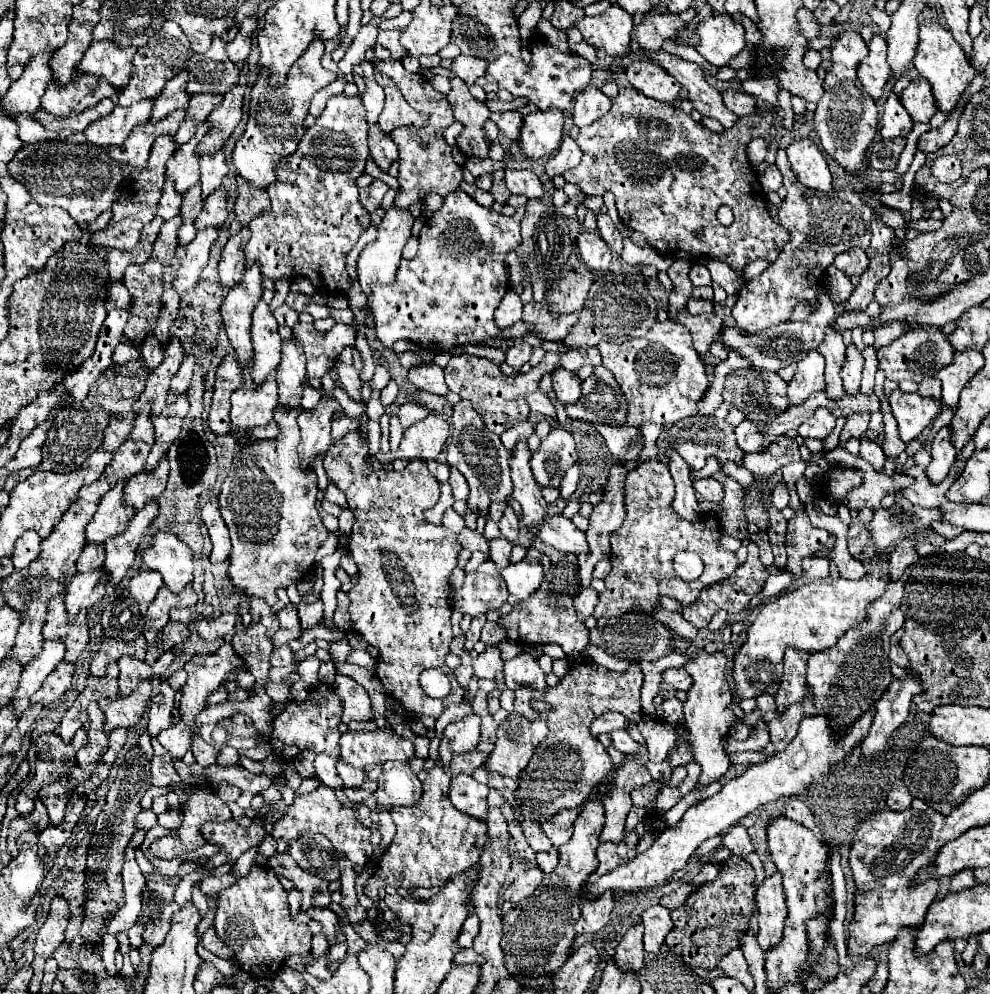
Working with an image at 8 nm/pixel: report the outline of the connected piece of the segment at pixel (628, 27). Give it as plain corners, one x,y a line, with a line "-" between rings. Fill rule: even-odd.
612,4
600,16
586,16
576,24
590,46
602,48
610,56
626,56
630,52
632,26
632,16
618,8
618,4

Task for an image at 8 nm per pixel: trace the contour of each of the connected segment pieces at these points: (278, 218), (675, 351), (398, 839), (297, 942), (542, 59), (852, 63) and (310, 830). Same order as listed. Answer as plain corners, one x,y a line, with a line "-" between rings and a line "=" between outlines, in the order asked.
334,94
326,110
318,116
316,124
306,130
304,138
298,144
298,150
290,154
282,164
276,164
276,182
270,184
270,212
262,212
256,216
250,226
250,240
244,248
246,262
260,262
262,274
268,278
294,278
294,276
308,276
312,284
320,292
345,294
349,291
349,276
346,271
346,254
354,248
360,234
370,226
370,214
360,206
356,178
364,172
364,164
368,158
368,122
366,110
362,104
362,96
346,96
=
666,320
666,322
656,322
650,332
642,338
636,338
632,342
624,344
612,344
612,342
600,342
598,350
602,354
602,364
616,376
620,390
624,392
628,400
628,426
640,426
642,422
656,422
660,426
672,426
674,422
698,414
696,402
704,396
708,390
710,382
706,376
704,360
694,352
692,348
692,336
682,328
678,322
=
432,768
428,778
422,782
424,786
424,794
420,798
418,804
408,806
408,808
392,808
392,820
396,824
396,836
390,842
388,850
384,852
384,856
378,860
374,876
366,882
364,892
376,902
378,900
378,892
380,888
384,888
384,884
388,884
390,888
432,888
432,886
444,886
450,878
462,874
464,870
472,868
474,864
478,864
480,854
482,854
482,846
486,842
486,822
484,820
474,820
474,816
466,816
464,812
458,812
448,798
448,784
450,784
450,776
440,768
=
252,866
234,886
220,892
214,928
220,940
234,950
240,968
248,974
256,974
256,978
266,978
272,972
276,974
284,958
292,954
310,954
310,928
308,924
294,922
288,906
288,892
282,888
274,870
266,866
=
540,36
534,38
530,52
532,52
530,66
526,66
522,60
516,60
512,56
500,56
494,64
488,66
488,74
502,88
510,90
514,96
530,98
530,104
536,104
540,110
546,108
558,108
562,112
568,110
574,102
574,96
578,96
578,92
582,92
582,88
590,84
590,74
592,74
590,64
580,56
564,56
=
844,28
838,32
836,40
830,46
830,60
832,66
824,78
824,94
818,100
816,112
814,112
814,126
818,132
818,138
822,142
822,148
850,174
866,174
864,154
866,148
872,144
872,138
876,136
876,124
878,124
878,106
874,98
862,88
856,76
856,68
862,58
868,54
868,46
862,40
862,36
852,30
=
320,786
318,790
314,790
310,794
296,796
294,806
290,806
290,810
280,820
274,822
272,836
296,840
302,836
324,834
336,846
338,852
344,852
350,858
350,862
354,866
366,866
368,860
372,858
372,844
370,844
372,830
368,826
364,826
356,816
358,816
358,808
354,804
340,804
332,788

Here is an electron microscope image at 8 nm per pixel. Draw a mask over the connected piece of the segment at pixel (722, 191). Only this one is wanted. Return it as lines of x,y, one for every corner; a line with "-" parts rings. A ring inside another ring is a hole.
620,86
618,96
612,100
610,112
598,118
594,124
580,128
576,144
580,146
584,156
576,168
564,172
564,178
566,182
574,182
584,194
590,196
604,196
604,192
614,192
616,208
622,222
630,230
642,232
646,242
660,256
686,262
716,258
726,262
732,270
742,272
746,264
758,258
764,258
772,264
790,236
786,228
782,228
770,218
766,194
746,154
748,142
754,136
770,134
770,128
776,122
776,110
758,108
758,112
738,118
734,128
718,134
706,130
706,126
694,122
692,116
672,104
650,100
646,94
638,92
632,86
-
722,204
730,206
734,212
734,222
730,226
722,226
716,218
716,210

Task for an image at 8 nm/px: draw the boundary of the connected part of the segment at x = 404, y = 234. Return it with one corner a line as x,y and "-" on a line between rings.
394,206
386,210
386,216
382,218
382,224
378,226
378,238
374,242
366,244
358,258
358,270
356,270
358,282
366,296
370,296
370,292
372,292
370,286
374,282
394,282
396,280
396,270
398,270
398,264
402,258
402,248
406,246
406,242
410,238
412,222
414,222
414,218
408,214
408,210
400,210

